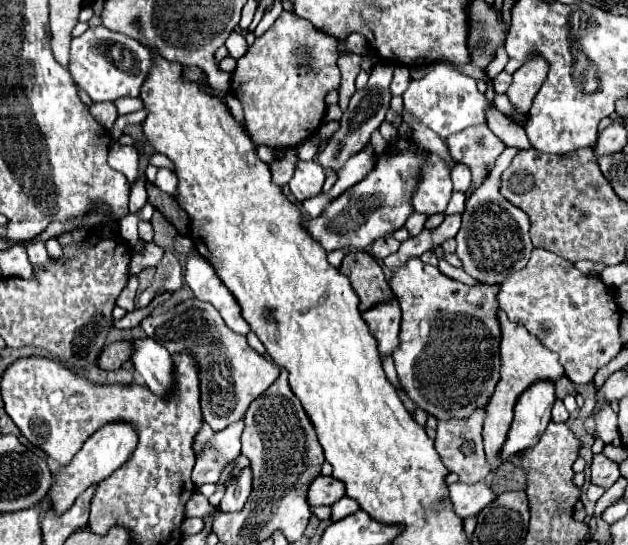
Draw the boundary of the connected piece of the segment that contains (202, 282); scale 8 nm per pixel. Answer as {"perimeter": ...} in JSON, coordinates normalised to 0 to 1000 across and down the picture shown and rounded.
{"perimeter":[[[282,429],[275,437],[275,455],[282,466],[295,470],[298,477],[295,521],[307,532],[311,547],[339,558],[371,609],[393,617],[396,594],[384,580],[384,565],[377,550],[371,547],[371,539],[365,539],[361,525],[346,510],[339,488],[333,488],[333,481],[326,481],[326,473],[314,466],[304,437],[295,429]]]}

